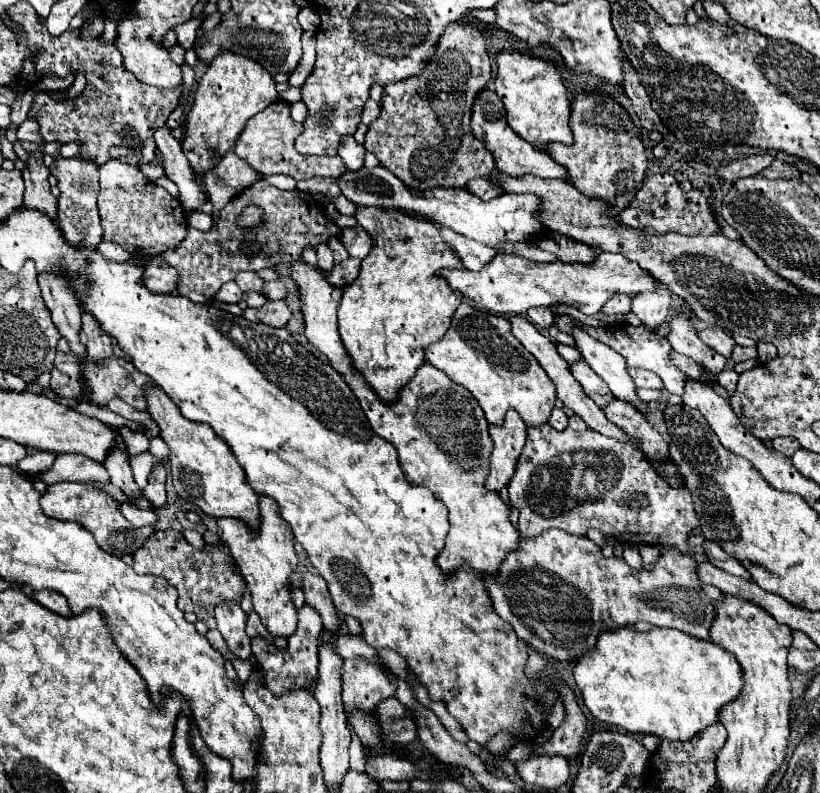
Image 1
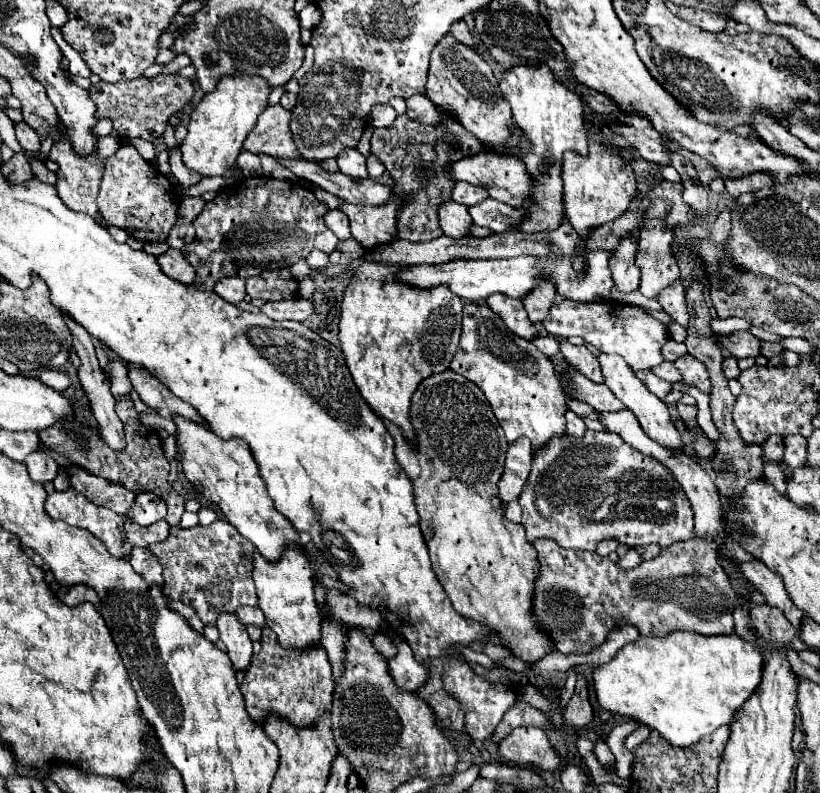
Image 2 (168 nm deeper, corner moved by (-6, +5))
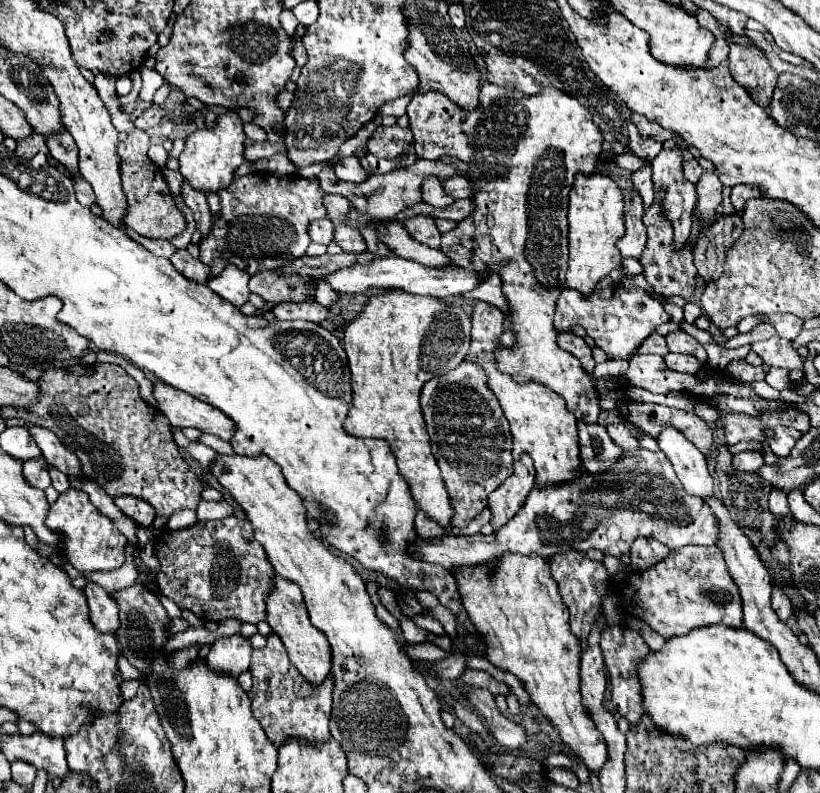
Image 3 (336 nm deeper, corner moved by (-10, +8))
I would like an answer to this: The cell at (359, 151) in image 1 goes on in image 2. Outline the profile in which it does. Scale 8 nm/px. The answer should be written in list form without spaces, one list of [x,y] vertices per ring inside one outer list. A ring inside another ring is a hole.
[[[345,149],[337,157],[339,171],[351,177],[367,177],[367,167],[365,167],[365,157],[357,149]]]

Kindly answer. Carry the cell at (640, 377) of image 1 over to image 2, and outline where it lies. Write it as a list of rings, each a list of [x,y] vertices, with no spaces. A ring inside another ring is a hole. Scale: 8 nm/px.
[[[661,363],[661,365],[657,365],[657,367],[653,367],[653,373],[657,375],[657,377],[661,377],[661,379],[665,379],[665,381],[681,381],[681,373],[677,371],[677,367],[673,365],[673,363]]]

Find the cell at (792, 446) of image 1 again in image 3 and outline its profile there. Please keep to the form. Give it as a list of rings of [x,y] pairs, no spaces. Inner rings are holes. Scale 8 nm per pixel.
[[[745,450],[733,456],[733,466],[737,470],[745,470],[745,472],[755,472],[763,466],[763,454],[757,450]]]

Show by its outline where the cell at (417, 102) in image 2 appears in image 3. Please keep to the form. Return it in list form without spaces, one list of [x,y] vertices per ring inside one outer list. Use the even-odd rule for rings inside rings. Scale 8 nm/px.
[[[495,84],[481,86],[481,108],[473,112],[461,112],[441,92],[415,94],[407,106],[409,128],[415,138],[415,154],[425,160],[437,160],[437,156],[455,156],[465,160],[471,168],[471,184],[477,198],[477,212],[469,220],[461,220],[451,234],[443,234],[441,250],[451,262],[463,268],[487,268],[489,264],[505,264],[497,272],[503,280],[503,292],[513,304],[513,328],[517,332],[517,344],[511,350],[497,354],[499,368],[513,374],[515,380],[537,380],[547,388],[559,392],[577,420],[597,422],[601,412],[599,392],[593,386],[593,378],[581,368],[581,362],[557,344],[557,332],[553,328],[555,302],[565,286],[567,274],[567,204],[569,192],[577,172],[593,172],[601,154],[603,136],[593,124],[591,114],[573,96],[561,92],[555,86],[543,88],[539,94],[523,96],[525,100],[501,100],[509,96],[509,90]]]

